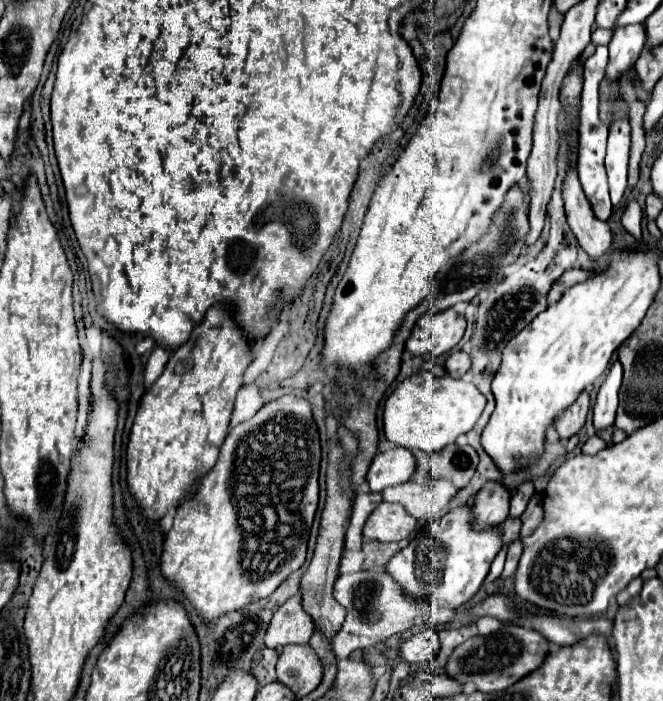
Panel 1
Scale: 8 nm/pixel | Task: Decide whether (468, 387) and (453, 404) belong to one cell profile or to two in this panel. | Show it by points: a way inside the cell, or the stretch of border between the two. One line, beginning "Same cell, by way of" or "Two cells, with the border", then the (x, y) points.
Same cell, by way of (465, 400)

